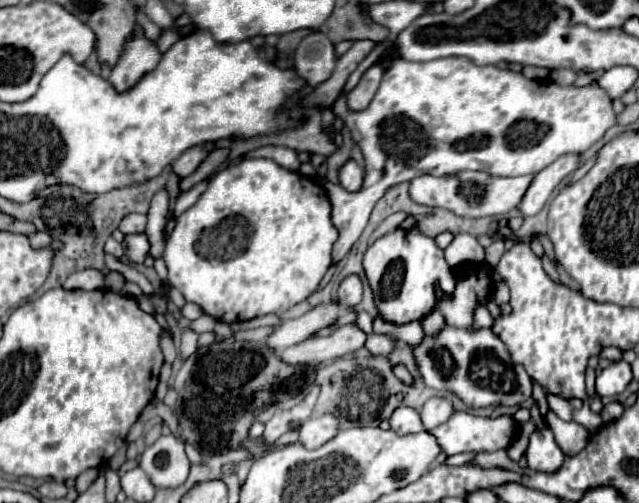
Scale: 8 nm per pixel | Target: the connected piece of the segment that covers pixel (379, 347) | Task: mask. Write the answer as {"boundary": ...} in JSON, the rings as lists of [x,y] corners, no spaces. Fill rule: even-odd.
{"boundary":[[[368,334],[366,338],[366,350],[372,354],[372,356],[384,356],[384,354],[390,354],[398,342],[390,336],[378,336],[378,334]]]}

